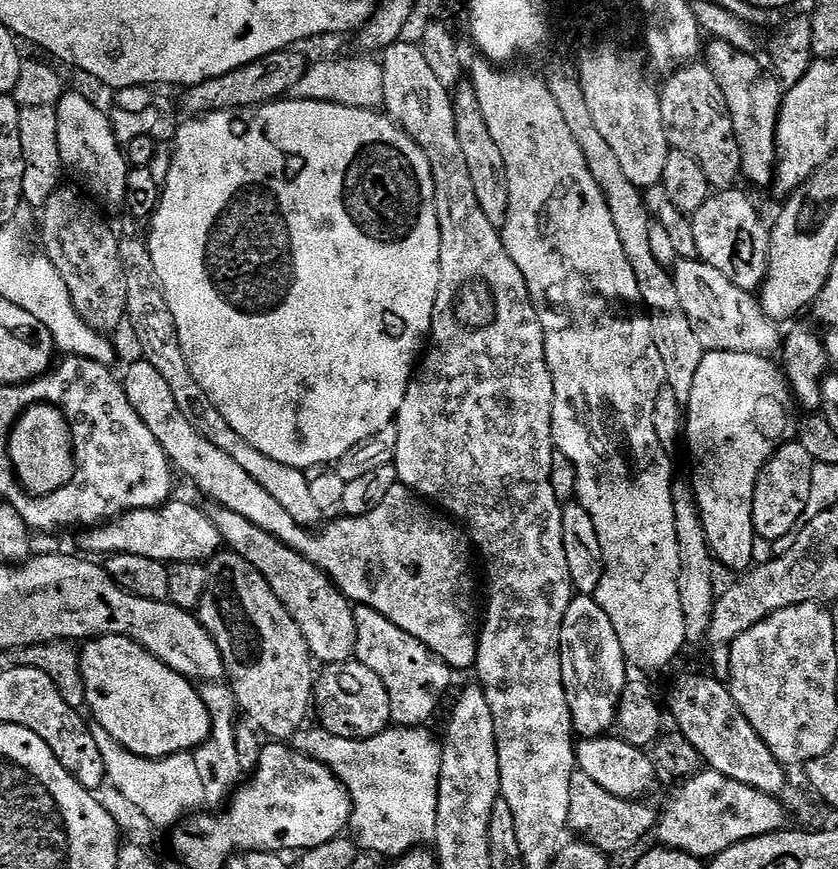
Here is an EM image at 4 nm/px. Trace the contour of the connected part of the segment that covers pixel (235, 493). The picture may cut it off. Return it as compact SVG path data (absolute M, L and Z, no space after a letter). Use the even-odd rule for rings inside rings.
M216 445L208 448L208 456L216 456L216 460L208 460L208 464L192 464L192 478L206 491L212 492L217 505L236 511L300 552L316 564L350 601L365 608L374 608L404 632L421 640L432 652L442 657L449 668L471 669L475 665L480 637L478 616L476 620L476 584L472 581L472 568L468 565L467 556L470 540L463 531L456 532L457 525L447 515L441 514L431 503L425 502L412 489L398 482L390 494L386 494L384 501L370 510L370 514L344 516L333 524L325 523L324 532L316 532L311 536L308 533L311 531L305 525L294 522L294 518L286 514L284 507L273 496L252 492L252 484L244 484L244 476L240 476L240 484L224 484L224 480L232 480L232 464L224 460L221 448Z

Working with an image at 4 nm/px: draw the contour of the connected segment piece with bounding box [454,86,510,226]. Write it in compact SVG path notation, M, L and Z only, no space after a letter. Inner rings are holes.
M472 86L463 88L461 87L454 96L458 142L462 146L462 154L466 158L466 166L469 167L470 178L473 179L474 192L478 196L478 202L490 222L500 226L508 217L508 207L510 206L506 162L502 158L502 150L498 150L498 142L494 142L494 134L490 134L490 126L486 126L481 93Z

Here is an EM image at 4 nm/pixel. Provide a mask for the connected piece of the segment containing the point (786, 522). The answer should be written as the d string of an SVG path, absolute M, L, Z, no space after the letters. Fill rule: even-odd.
M799 442L784 444L781 448L777 448L776 453L768 459L764 469L760 471L754 490L752 517L756 535L761 541L780 540L788 535L791 537L797 531L798 525L805 519L810 492L817 483L814 478L816 464L817 462L812 459L809 451Z

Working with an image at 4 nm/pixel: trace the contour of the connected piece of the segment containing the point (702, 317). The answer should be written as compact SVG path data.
M699 258L692 260L680 260L674 267L674 279L676 289L680 295L682 308L689 316L690 322L696 328L696 334L700 337L708 350L714 352L758 352L761 354L772 354L772 351L779 349L782 344L782 332L778 329L777 321L771 320L764 313L764 308L759 299L752 294L735 294L736 296L712 296L712 279L714 273L708 263Z

